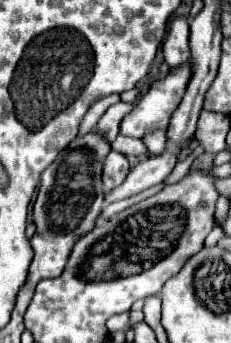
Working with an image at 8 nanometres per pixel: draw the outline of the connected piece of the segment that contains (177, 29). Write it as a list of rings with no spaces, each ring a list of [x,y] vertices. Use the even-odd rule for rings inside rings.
[[[175,17],[169,23],[169,31],[163,39],[163,57],[169,67],[177,67],[191,57],[187,17]]]

